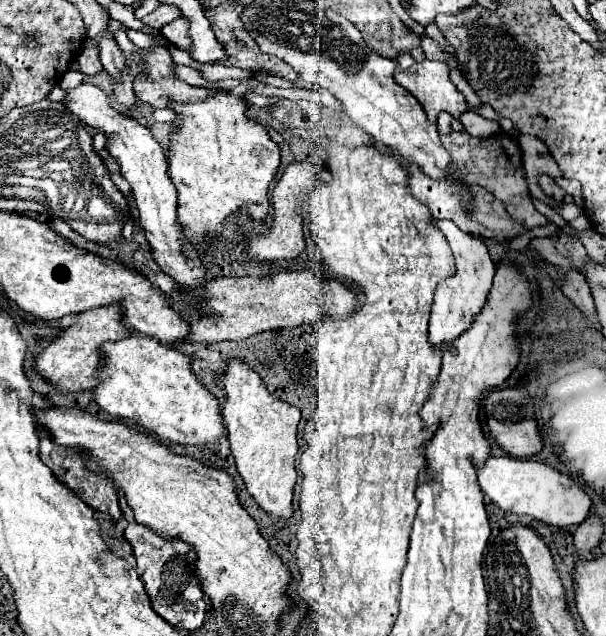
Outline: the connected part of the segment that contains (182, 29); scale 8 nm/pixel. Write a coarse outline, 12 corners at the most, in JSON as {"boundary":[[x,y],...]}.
{"boundary":[[179,17],[161,35],[179,49],[189,49],[189,21]]}

